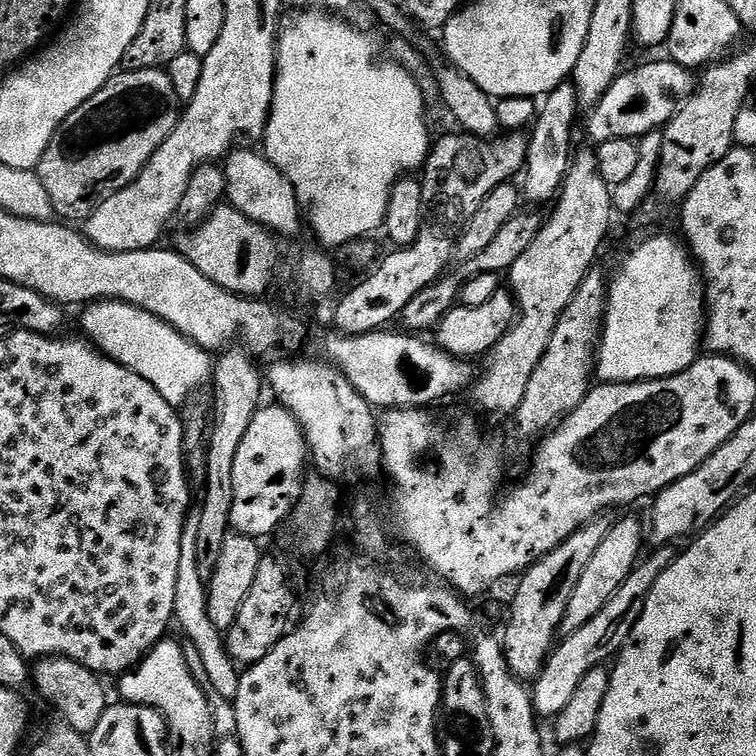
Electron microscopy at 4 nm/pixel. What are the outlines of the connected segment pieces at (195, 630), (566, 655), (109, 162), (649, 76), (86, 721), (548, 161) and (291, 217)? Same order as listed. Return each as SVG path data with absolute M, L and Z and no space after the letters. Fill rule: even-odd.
M199 510L191 511L188 520L184 524L182 538L182 557L178 566L178 585L175 595L175 621L180 624L185 639L196 646L200 657L208 673L209 687L222 698L230 701L236 699L238 692L238 682L240 681L240 672L235 661L229 655L227 643L223 633L219 632L216 626L210 621L207 585L205 579L199 572L198 562L198 533L202 514Z
M660 546L655 549L656 553L653 556L645 555L637 563L630 578L626 578L626 582L618 586L614 598L610 598L610 602L606 602L606 606L602 606L602 610L598 610L598 614L594 614L594 618L590 618L586 626L582 626L582 630L574 630L574 634L563 637L553 647L544 662L544 669L530 688L532 705L537 717L559 716L562 710L566 710L571 696L578 691L578 682L582 682L582 678L586 678L590 670L607 665L624 647L626 638L630 638L630 630L634 630L634 622L646 606L649 590L654 586L654 582L658 582L662 570L666 570L672 564L674 559L672 550L671 547Z
M165 69L117 71L106 86L98 90L98 94L82 102L82 106L78 106L78 110L60 124L50 146L46 146L46 154L42 154L38 175L42 186L46 186L46 194L50 194L53 213L68 222L87 221L88 216L106 202L106 198L118 194L118 190L130 186L130 182L142 174L150 158L154 158L154 150L158 150L158 146L170 138L174 126L178 126L181 111L182 102Z
M671 58L663 59L648 62L632 72L620 73L610 90L589 109L586 132L594 143L640 140L655 128L657 131L667 125L680 105L692 96L698 83L693 71L674 63Z
M41 656L31 665L30 680L33 685L36 683L41 698L60 711L59 719L86 738L91 736L94 726L102 722L102 714L110 707L110 699L104 693L104 684L100 681L103 679L65 656Z
M571 82L559 84L553 92L543 97L530 128L528 139L528 158L522 169L524 184L522 192L536 204L555 201L560 187L564 185L564 175L572 162L572 131L576 128L576 115L582 112L582 105L576 88ZM544 104L544 105L543 105ZM532 131L532 132L531 132Z
M243 146L237 147L227 157L223 169L226 200L231 207L237 208L242 214L246 214L246 218L258 222L277 237L299 234L301 197L297 196L296 187L276 169L263 151L251 152Z

